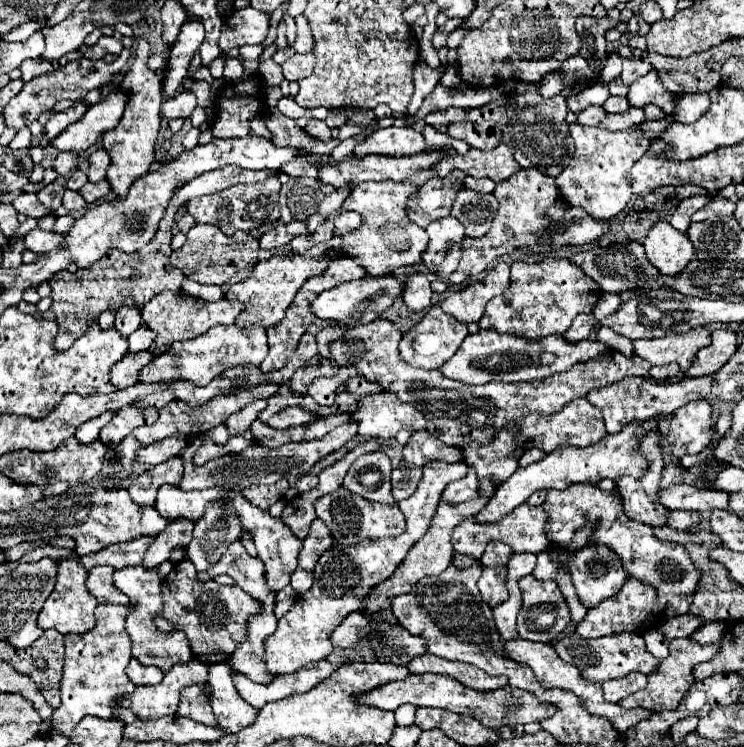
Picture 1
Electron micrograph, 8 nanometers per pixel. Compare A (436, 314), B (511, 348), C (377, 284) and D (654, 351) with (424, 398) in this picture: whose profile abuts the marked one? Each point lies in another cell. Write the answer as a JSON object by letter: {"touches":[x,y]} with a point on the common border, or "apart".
{"A":{"touches":[408,362]},"B":{"touches":[519,381]},"C":{"touches":[363,324]},"D":{"touches":[644,359]}}

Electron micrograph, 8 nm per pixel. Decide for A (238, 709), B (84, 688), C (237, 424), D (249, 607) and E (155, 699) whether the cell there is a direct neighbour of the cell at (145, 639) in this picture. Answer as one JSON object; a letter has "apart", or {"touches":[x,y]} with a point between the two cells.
{"A":"apart","B":{"touches":[126,632]},"C":"apart","D":{"touches":[187,640]},"E":{"touches":[177,663]}}

